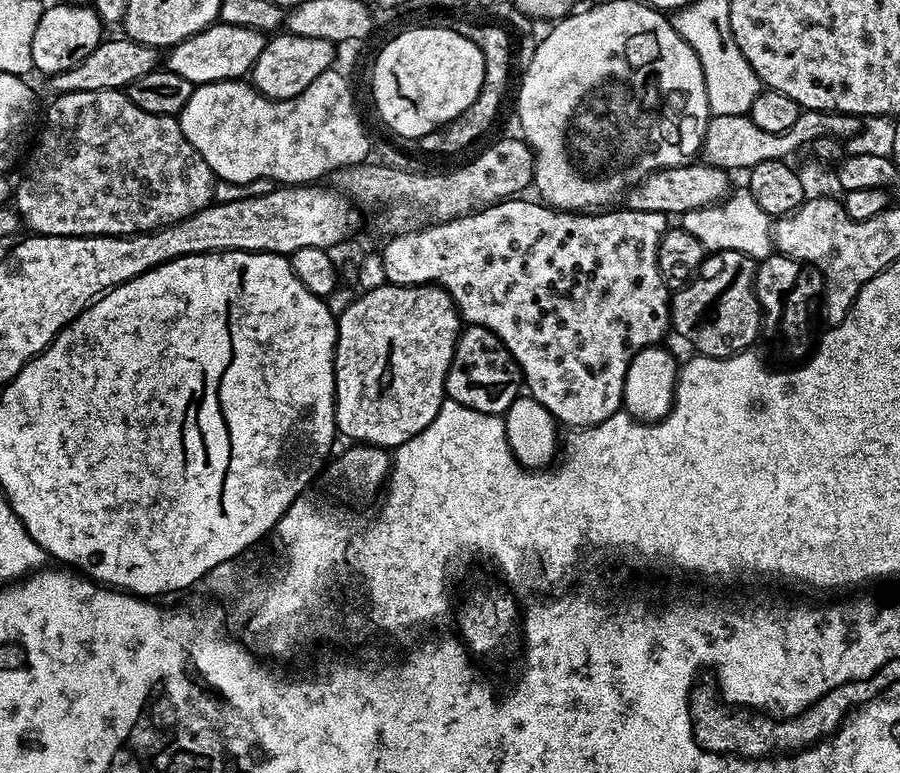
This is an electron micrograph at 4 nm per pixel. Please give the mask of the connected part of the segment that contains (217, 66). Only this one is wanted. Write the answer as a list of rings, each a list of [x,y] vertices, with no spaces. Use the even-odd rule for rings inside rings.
[[[219,22],[198,34],[172,45],[166,52],[167,71],[182,74],[193,86],[213,84],[219,80],[239,80],[251,73],[266,43],[265,33],[246,26],[230,26]]]

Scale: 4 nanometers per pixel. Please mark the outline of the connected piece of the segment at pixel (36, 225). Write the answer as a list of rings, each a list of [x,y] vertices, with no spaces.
[[[121,89],[78,90],[59,94],[44,116],[40,137],[23,161],[24,173],[14,184],[14,207],[23,227],[37,236],[135,236],[207,208],[214,200],[210,166],[190,146],[174,116],[146,114]]]

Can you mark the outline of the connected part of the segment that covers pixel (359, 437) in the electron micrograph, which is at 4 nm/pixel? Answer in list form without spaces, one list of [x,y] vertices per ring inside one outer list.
[[[383,284],[369,292],[361,291],[353,304],[338,317],[336,329],[336,427],[341,437],[349,436],[352,442],[364,446],[375,446],[385,450],[395,450],[406,443],[414,434],[426,430],[438,414],[446,399],[444,379],[454,358],[456,343],[462,331],[460,309],[452,296],[438,284]]]

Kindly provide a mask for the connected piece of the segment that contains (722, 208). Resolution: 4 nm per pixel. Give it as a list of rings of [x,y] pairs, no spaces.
[[[744,186],[731,191],[723,202],[683,213],[680,218],[680,226],[698,238],[705,251],[738,250],[754,257],[758,262],[773,253],[771,225],[771,217],[754,202],[754,196]]]

